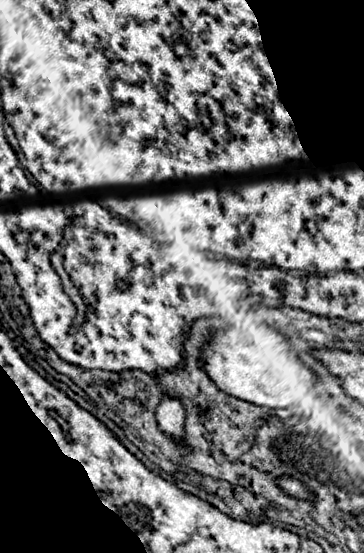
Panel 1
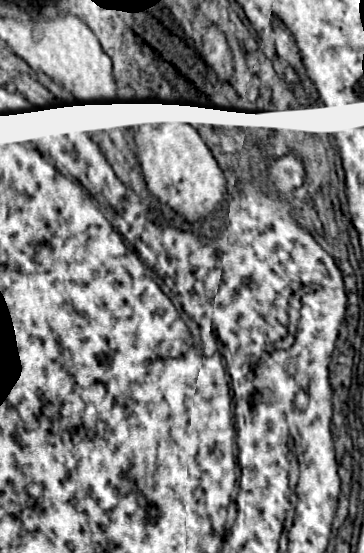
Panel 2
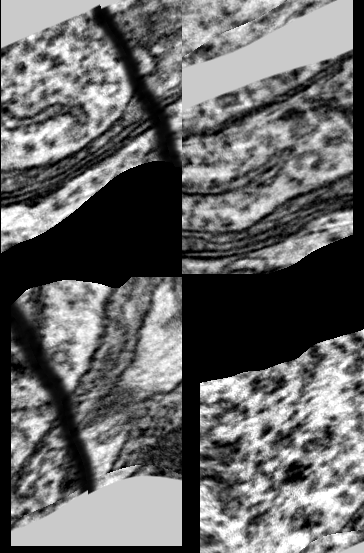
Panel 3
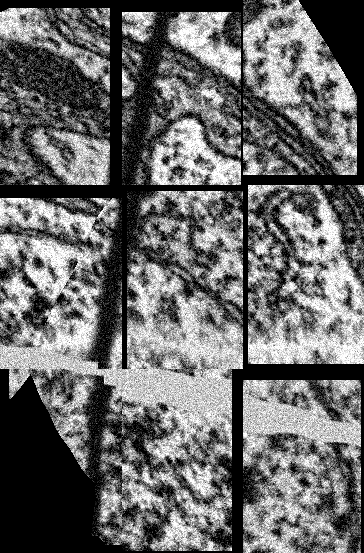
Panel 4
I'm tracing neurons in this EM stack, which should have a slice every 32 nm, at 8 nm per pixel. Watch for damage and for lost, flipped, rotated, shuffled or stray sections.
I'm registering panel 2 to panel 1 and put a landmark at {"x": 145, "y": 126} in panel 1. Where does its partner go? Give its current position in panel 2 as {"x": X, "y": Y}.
{"x": 109, "y": 458}

